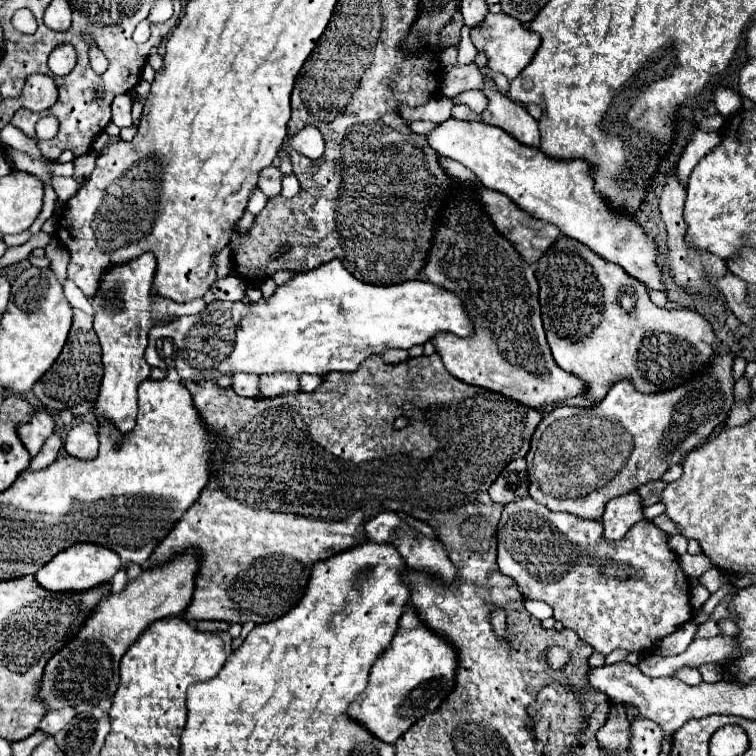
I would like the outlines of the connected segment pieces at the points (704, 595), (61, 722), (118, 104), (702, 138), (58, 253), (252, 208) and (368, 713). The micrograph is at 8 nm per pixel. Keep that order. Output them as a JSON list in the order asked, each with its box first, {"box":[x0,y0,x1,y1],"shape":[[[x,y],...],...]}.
[{"box":[690,585,710,609],"shape":[[[696,585],[690,589],[690,603],[694,609],[700,609],[708,597],[710,597],[710,591],[702,585]]]},{"box":[40,707,76,735],"shape":[[[64,707],[64,709],[58,709],[58,711],[48,711],[46,717],[40,723],[40,729],[54,735],[60,729],[64,729],[74,719],[74,715],[76,715],[76,707]]]},{"box":[112,93,132,127],"shape":[[[128,93],[118,95],[118,97],[112,101],[112,123],[114,123],[114,125],[118,125],[118,127],[130,127],[130,125],[132,125],[130,105],[132,105],[132,99],[130,99]]]},{"box":[676,131,720,187],"shape":[[[696,131],[692,141],[688,143],[686,151],[682,153],[680,161],[678,161],[678,167],[676,167],[676,179],[680,181],[682,187],[688,187],[688,177],[694,169],[694,165],[704,157],[708,155],[716,145],[720,143],[720,135],[718,133],[706,133],[706,131]]]},{"box":[45,242,68,283],"shape":[[[60,242],[50,243],[45,248],[46,256],[51,259],[50,271],[56,275],[56,279],[60,283],[64,283],[66,277],[66,269],[68,269],[68,250]]]},{"box":[246,189,268,215],"shape":[[[252,189],[250,199],[248,199],[248,203],[246,203],[246,209],[248,209],[252,215],[258,215],[258,213],[264,209],[266,199],[268,199],[268,197],[264,197],[258,189]]]},{"box":[348,605,458,743],"shape":[[[412,605],[406,607],[400,617],[398,631],[392,645],[370,669],[370,681],[366,691],[356,697],[350,705],[348,715],[360,721],[370,733],[386,743],[394,743],[402,733],[406,733],[418,719],[434,713],[442,701],[456,687],[458,673],[458,649],[452,641],[440,637],[426,625]]]}]

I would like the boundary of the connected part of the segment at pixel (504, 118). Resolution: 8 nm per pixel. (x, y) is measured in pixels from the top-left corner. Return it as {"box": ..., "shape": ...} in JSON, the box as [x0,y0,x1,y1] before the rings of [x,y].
{"box":[480,77,540,147],"shape":[[[484,77],[484,87],[480,91],[488,99],[488,107],[480,113],[484,123],[508,131],[512,137],[516,137],[524,145],[538,147],[540,143],[538,121],[520,103],[500,93],[492,77]]]}

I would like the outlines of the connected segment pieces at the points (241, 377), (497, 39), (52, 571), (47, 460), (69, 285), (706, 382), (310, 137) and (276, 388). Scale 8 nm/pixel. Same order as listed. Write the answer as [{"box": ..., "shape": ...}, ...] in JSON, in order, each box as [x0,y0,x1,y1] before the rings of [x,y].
[{"box":[232,373,258,397],"shape":[[[236,373],[232,377],[232,389],[242,397],[258,397],[258,375]]]},{"box":[470,13,540,79],"shape":[[[488,13],[482,23],[470,29],[470,39],[474,47],[488,57],[488,67],[496,73],[506,75],[508,79],[514,79],[532,61],[540,45],[540,37],[536,33],[528,31],[520,21],[512,19],[506,13]]]},{"box":[36,543,120,591],"shape":[[[76,543],[54,555],[52,561],[48,561],[48,565],[44,565],[36,573],[36,581],[48,591],[86,591],[96,585],[108,583],[120,569],[120,565],[120,557],[116,557],[116,553],[112,553],[110,549],[92,543]]]},{"box":[28,433,62,471],"shape":[[[54,433],[54,435],[44,443],[44,449],[42,449],[36,457],[32,457],[28,469],[32,469],[32,471],[36,471],[36,469],[46,469],[48,465],[52,465],[52,461],[56,461],[60,449],[62,449],[62,439],[60,439],[58,433]]]},{"box":[64,281,92,315],"shape":[[[66,281],[66,283],[64,283],[64,293],[66,293],[66,299],[70,301],[72,307],[82,309],[84,313],[90,313],[90,315],[92,315],[90,301],[88,301],[88,297],[82,293],[82,289],[80,289],[78,285],[74,285],[72,281]]]},{"box":[526,355,734,521],"shape":[[[718,355],[704,375],[698,375],[694,381],[672,391],[646,395],[636,391],[630,381],[618,381],[602,399],[602,403],[594,405],[592,409],[558,407],[546,413],[532,437],[532,447],[526,455],[530,497],[550,511],[564,511],[580,519],[596,521],[602,517],[610,499],[630,493],[648,481],[662,479],[662,475],[672,465],[680,465],[684,455],[704,445],[712,431],[726,421],[734,403],[732,361],[734,359],[730,355]]]},{"box":[280,125,324,173],"shape":[[[312,125],[304,127],[302,131],[298,131],[292,137],[286,137],[280,145],[280,171],[282,173],[292,173],[292,165],[290,165],[290,151],[298,151],[302,155],[306,155],[308,159],[318,159],[324,153],[324,139],[320,135],[320,131]]]},{"box":[260,373,300,399],"shape":[[[274,373],[260,377],[260,397],[264,399],[292,395],[298,391],[300,391],[300,379],[296,373]]]}]

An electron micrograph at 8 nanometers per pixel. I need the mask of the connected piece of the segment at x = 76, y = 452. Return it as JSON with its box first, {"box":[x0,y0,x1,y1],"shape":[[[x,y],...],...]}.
{"box":[64,421,98,459],"shape":[[[82,421],[70,429],[64,441],[66,453],[80,459],[94,459],[98,455],[98,431],[92,423]]]}

